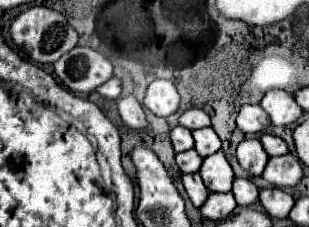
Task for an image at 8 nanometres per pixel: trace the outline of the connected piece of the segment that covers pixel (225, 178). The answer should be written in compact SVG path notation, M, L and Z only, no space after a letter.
M221 150L203 160L199 174L201 174L205 186L209 188L209 192L229 192L233 178L235 178L231 164L227 162L227 158Z

